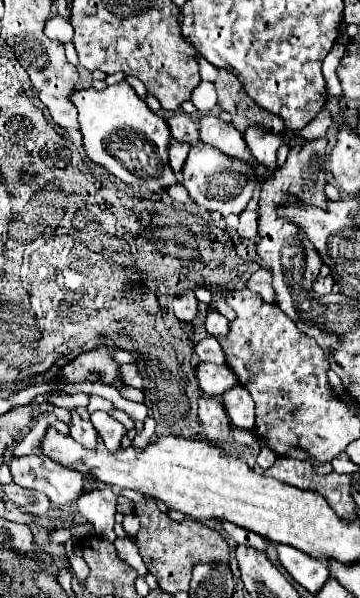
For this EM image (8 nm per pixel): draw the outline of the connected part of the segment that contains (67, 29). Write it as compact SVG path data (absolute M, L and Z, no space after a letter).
M52 17L46 21L46 27L44 27L44 33L50 37L50 39L56 39L60 43L68 43L72 41L72 25L70 21L64 21L60 17Z

